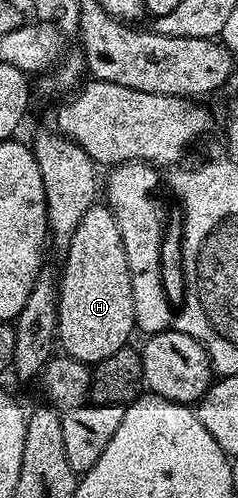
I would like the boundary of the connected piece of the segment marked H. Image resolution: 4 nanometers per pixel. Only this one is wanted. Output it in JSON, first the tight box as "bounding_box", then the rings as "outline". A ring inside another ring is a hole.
{"bounding_box":[56,205,136,365],"outline":[[[94,205],[90,209],[86,209],[86,217],[82,217],[82,221],[78,221],[78,229],[74,229],[74,237],[70,241],[64,259],[64,276],[61,274],[58,279],[58,302],[56,305],[56,334],[58,343],[63,354],[69,355],[71,359],[77,359],[89,365],[95,365],[104,358],[110,357],[112,353],[117,353],[123,347],[129,346],[131,335],[134,335],[136,322],[134,321],[134,293],[130,293],[130,269],[126,265],[126,249],[122,249],[122,233],[118,229],[118,225],[112,216],[112,210],[106,205]]]}

